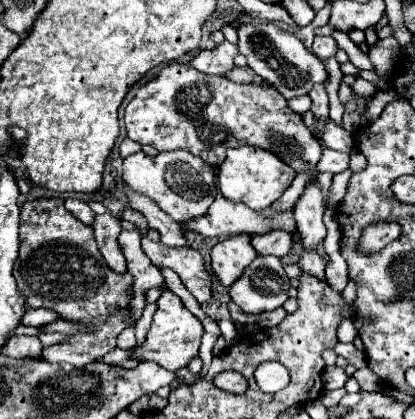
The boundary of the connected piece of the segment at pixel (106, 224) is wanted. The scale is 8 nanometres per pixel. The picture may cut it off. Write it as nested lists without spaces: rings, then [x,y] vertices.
[[[101,214],[95,218],[93,230],[95,230],[95,240],[99,246],[99,252],[103,254],[107,266],[117,274],[125,274],[125,270],[127,270],[125,256],[121,254],[121,250],[117,246],[117,238],[121,234],[121,220],[117,216]]]

